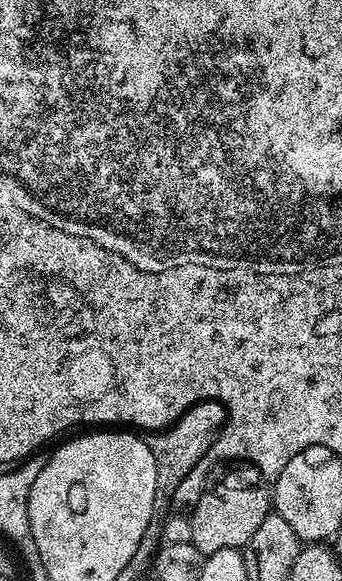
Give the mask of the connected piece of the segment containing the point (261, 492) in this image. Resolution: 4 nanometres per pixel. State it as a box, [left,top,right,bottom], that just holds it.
[190,483,270,557]

